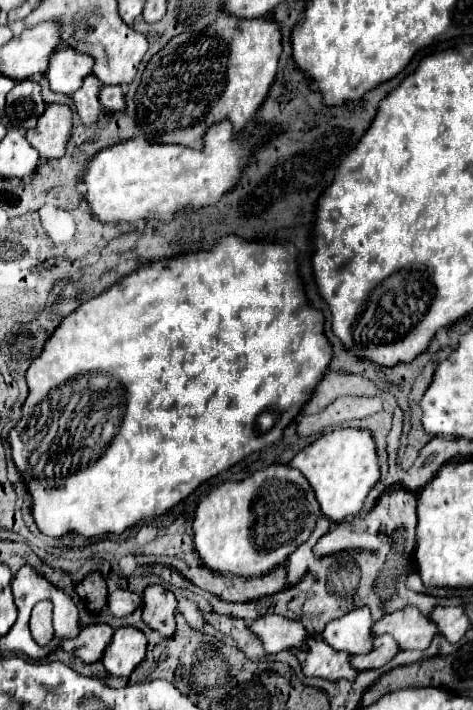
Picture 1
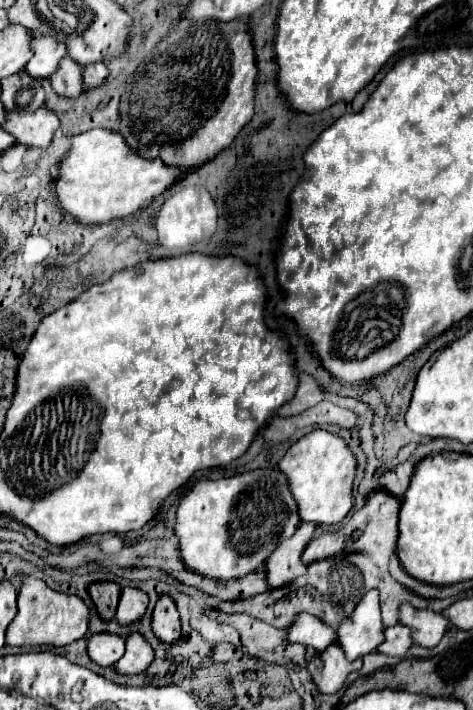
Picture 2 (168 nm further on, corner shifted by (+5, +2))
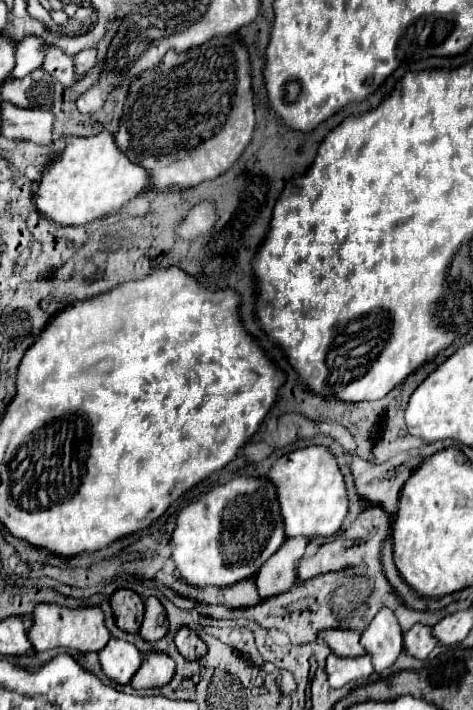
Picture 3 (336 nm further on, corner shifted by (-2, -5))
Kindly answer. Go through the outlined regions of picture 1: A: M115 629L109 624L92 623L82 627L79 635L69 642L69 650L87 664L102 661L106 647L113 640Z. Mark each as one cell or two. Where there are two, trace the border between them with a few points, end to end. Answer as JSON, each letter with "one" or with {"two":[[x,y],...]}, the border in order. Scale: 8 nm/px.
{"A":"one"}

